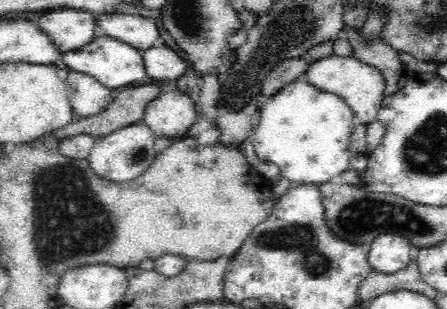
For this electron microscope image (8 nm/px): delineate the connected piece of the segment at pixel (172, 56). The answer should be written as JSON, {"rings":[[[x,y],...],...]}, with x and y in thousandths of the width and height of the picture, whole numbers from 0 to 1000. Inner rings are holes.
{"rings":[[[342,149],[318,172],[331,252],[345,252],[345,259],[367,259],[367,252],[394,259],[416,227],[416,194],[398,165],[380,162],[371,149]]]}

